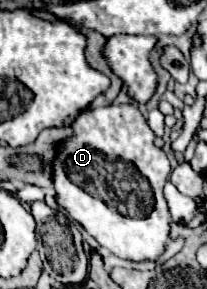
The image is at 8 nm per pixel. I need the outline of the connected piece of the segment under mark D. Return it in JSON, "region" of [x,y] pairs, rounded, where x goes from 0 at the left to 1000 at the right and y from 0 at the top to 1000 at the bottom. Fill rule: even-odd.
{"region":[[[527,360],[527,367],[498,367],[498,374],[420,374],[401,381],[372,415],[343,429],[343,443],[362,450],[362,464],[343,464],[333,478],[295,484],[266,512],[266,554],[256,554],[256,644],[266,644],[266,692],[275,706],[333,740],[333,754],[353,754],[362,768],[382,768],[469,837],[483,855],[469,872],[488,872],[498,886],[517,886],[517,900],[493,889],[502,924],[517,934],[536,934],[551,924],[614,927],[614,900],[749,900],[778,872],[787,872],[787,851],[797,851],[797,830],[816,817],[816,768],[826,768],[826,747],[816,747],[816,727],[807,727],[807,706],[797,706],[797,685],[787,685],[787,637],[797,623],[816,616],[826,602],[826,574],[816,574],[816,547],[787,519],[768,519],[739,491],[749,491],[749,464],[739,450],[710,436],[710,415],[691,408],[691,394],[671,388],[671,374],[652,360]],[[604,900],[604,920],[580,917],[585,903]]]}

